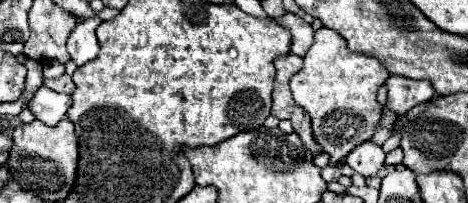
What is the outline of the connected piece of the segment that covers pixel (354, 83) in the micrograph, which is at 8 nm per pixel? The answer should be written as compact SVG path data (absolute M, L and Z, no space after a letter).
M327 27L315 31L315 43L303 59L303 69L291 79L293 99L311 115L313 139L331 155L331 163L339 163L353 147L371 139L383 115L375 99L377 89L385 83L389 71L369 55L351 53L345 39Z

